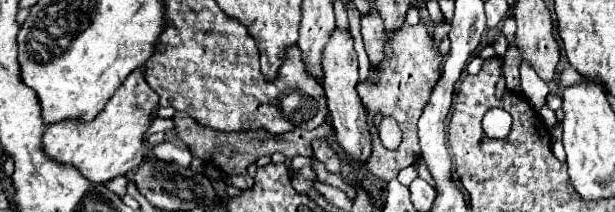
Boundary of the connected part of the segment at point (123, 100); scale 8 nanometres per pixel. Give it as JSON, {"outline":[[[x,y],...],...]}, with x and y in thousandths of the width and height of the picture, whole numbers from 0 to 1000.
{"outline":[[[220,325],[151,571],[99,571],[80,590],[67,656],[70,722],[76,722],[83,759],[119,778],[148,863],[174,863],[193,825],[207,825],[210,807],[220,807],[233,759],[233,646],[242,599],[246,524],[255,505],[255,486],[259,458],[236,392],[233,335]]]}

